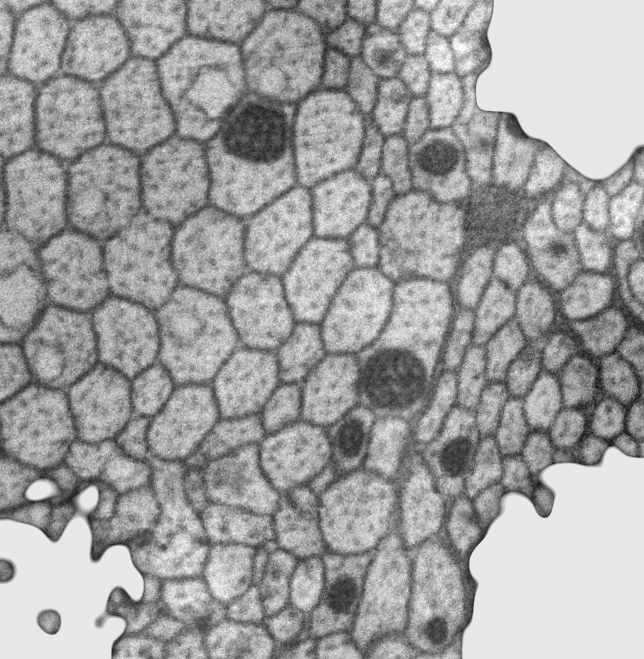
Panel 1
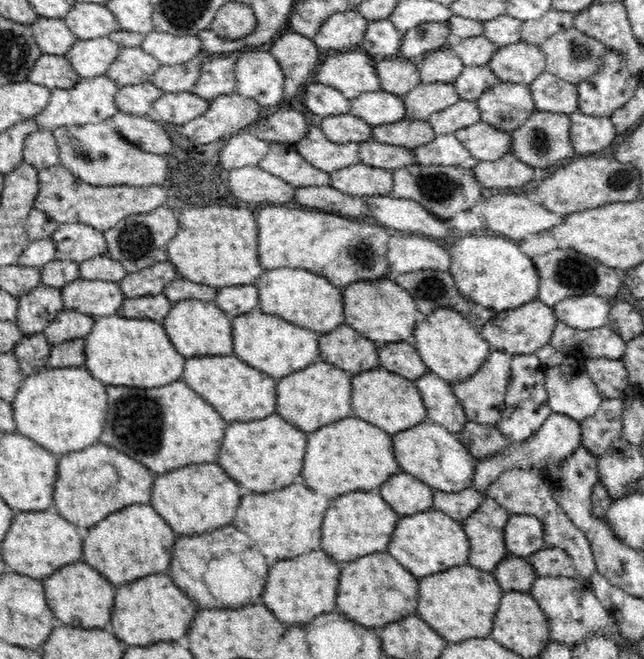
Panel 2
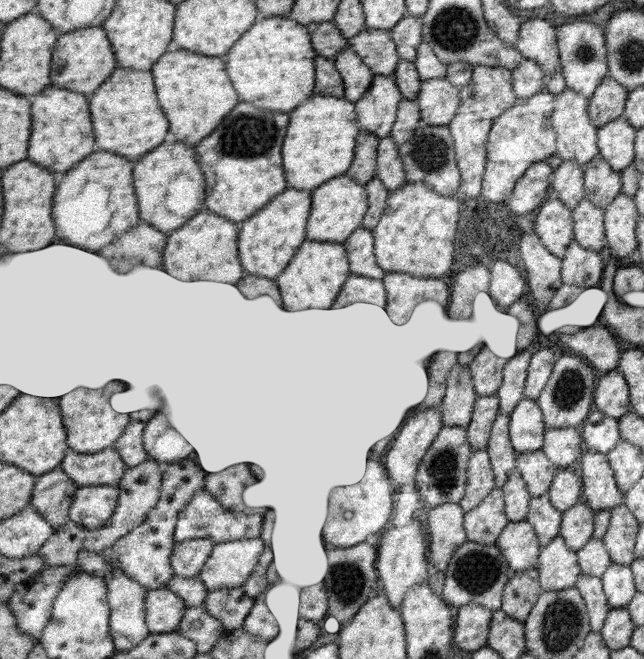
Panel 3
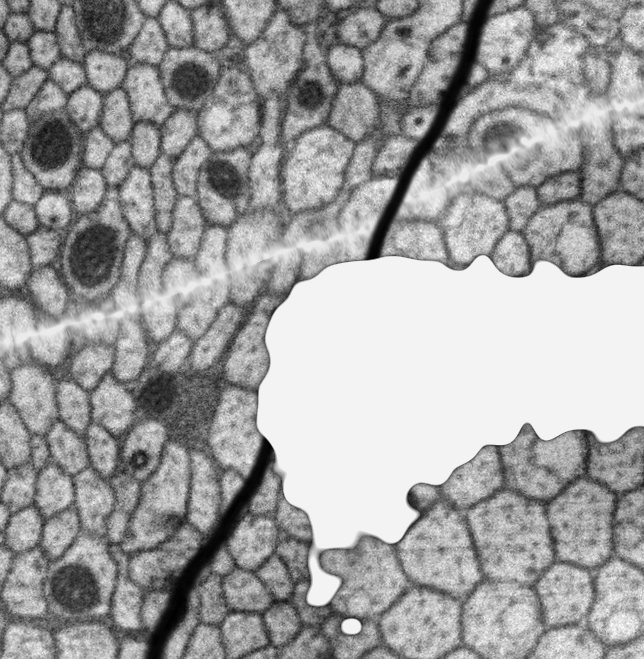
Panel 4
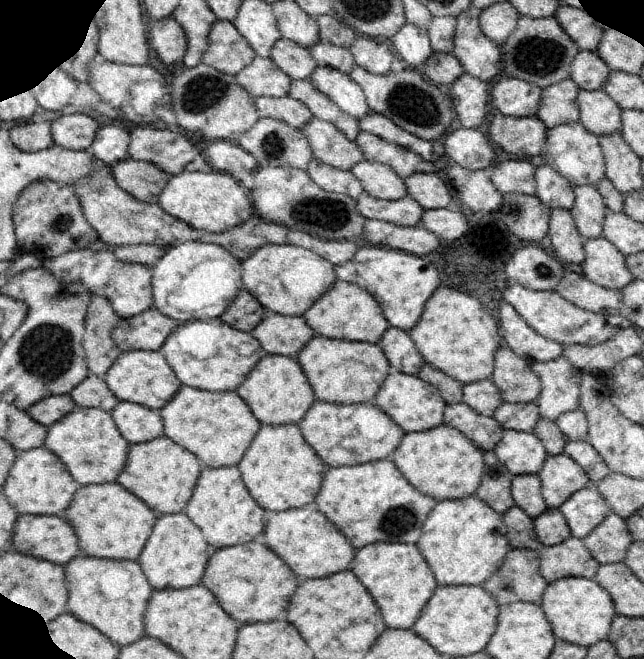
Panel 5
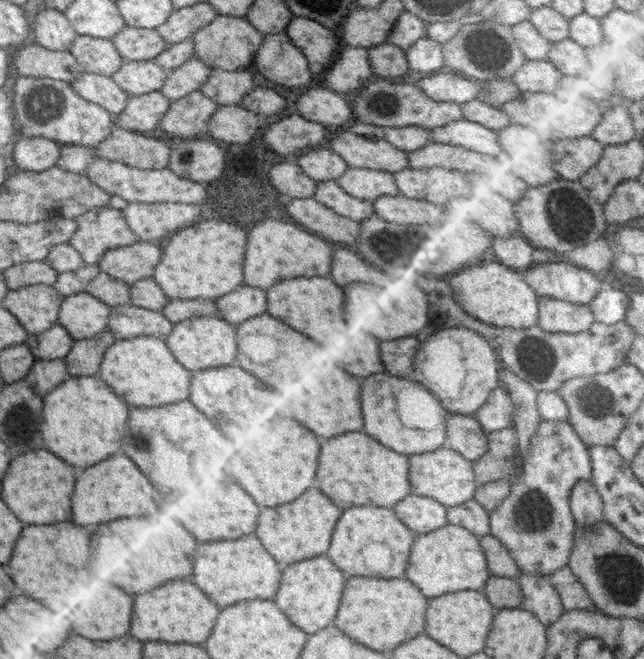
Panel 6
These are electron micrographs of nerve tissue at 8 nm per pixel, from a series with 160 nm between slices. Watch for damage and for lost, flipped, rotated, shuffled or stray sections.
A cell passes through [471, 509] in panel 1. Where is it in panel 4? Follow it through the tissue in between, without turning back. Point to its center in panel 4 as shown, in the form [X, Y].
[231, 117]

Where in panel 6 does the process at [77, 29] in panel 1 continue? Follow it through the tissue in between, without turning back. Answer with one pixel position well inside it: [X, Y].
[97, 608]

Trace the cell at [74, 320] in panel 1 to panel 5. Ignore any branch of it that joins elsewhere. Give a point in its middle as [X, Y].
[110, 520]

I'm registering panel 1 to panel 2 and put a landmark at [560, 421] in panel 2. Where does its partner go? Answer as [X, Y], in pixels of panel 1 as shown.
[201, 554]

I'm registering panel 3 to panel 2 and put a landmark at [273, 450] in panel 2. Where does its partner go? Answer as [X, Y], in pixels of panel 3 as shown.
[209, 265]

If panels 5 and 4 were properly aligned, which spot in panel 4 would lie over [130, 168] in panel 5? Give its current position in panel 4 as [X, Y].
[347, 90]

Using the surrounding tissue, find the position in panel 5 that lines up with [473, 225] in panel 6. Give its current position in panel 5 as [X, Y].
[261, 161]

